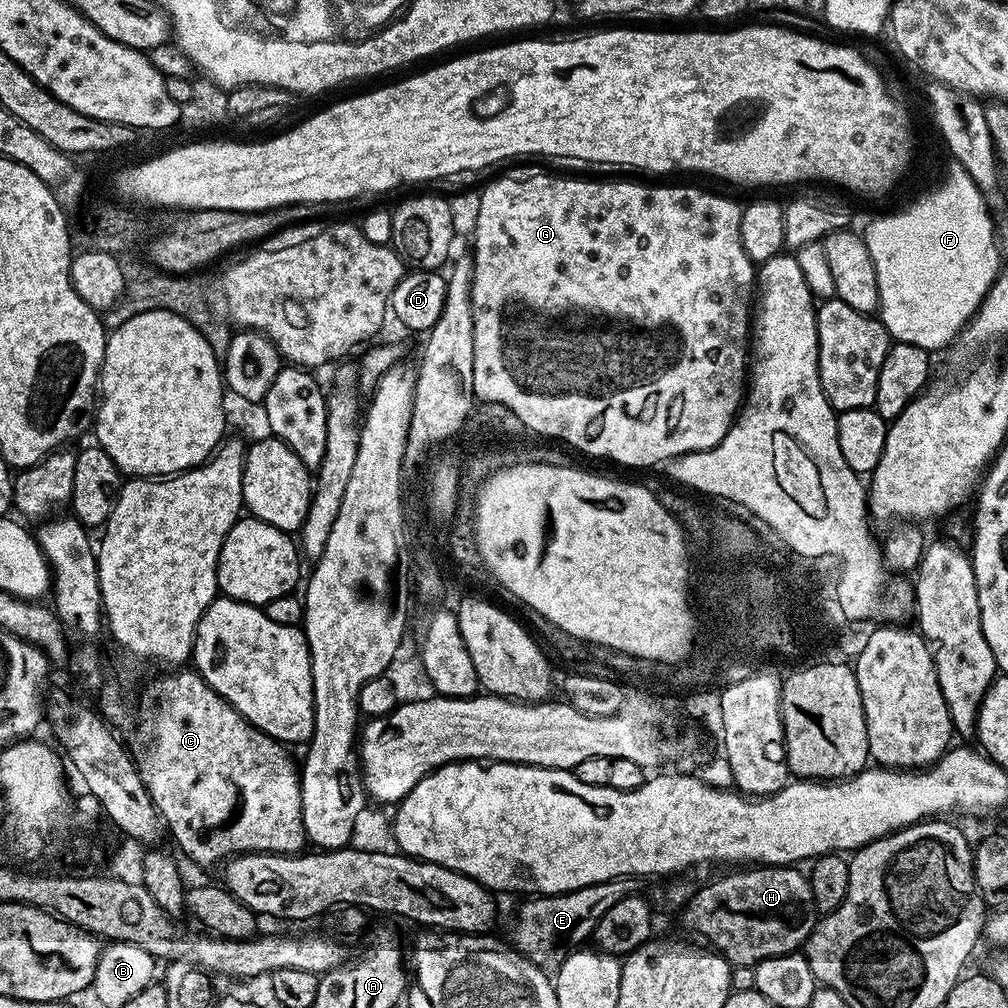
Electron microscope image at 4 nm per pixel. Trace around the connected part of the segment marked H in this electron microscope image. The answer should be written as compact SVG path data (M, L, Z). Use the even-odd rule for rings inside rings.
M752 866L749 867L749 872L736 872L733 876L724 876L721 880L716 880L713 884L697 887L694 898L690 898L690 902L682 909L682 917L697 932L700 936L705 936L709 940L707 943L711 945L715 951L719 952L729 964L733 966L755 966L760 961L770 958L771 956L781 956L787 952L797 951L807 941L808 935L811 934L812 929L815 928L818 919L816 910L816 903L812 897L810 890L810 882L807 875L796 866Z

